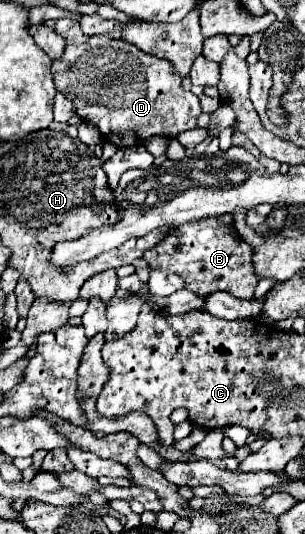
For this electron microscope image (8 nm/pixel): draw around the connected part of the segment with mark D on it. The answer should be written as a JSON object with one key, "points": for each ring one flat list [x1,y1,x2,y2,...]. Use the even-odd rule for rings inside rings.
{"points":[[72,18,58,20,56,32,66,40,66,46,60,60,52,62,54,86,58,92,74,102,76,114,84,122,94,124,108,142,116,144,118,148,128,148,144,144,150,136,176,138,180,132,192,130,196,126,196,120,202,112,198,96,194,96,192,92,186,94,186,90,182,88,182,80,172,72,172,64,168,60,146,54,124,40,114,40,108,36,86,36,82,34,80,24]]}

